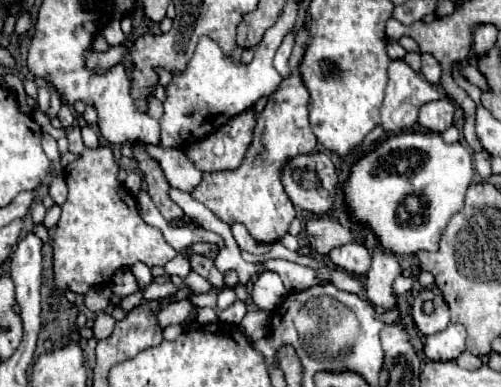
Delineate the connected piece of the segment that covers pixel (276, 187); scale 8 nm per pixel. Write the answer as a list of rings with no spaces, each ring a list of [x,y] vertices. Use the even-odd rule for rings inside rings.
[[[301,27],[295,35],[295,49],[291,55],[291,77],[283,79],[281,89],[273,93],[263,109],[263,113],[257,117],[255,125],[255,145],[261,145],[263,157],[257,159],[245,159],[239,169],[235,171],[219,171],[219,173],[205,173],[203,181],[195,187],[191,193],[193,199],[201,201],[205,207],[209,207],[221,221],[233,223],[239,221],[243,223],[249,233],[265,243],[265,241],[277,241],[281,239],[291,221],[295,219],[295,207],[289,201],[287,193],[283,191],[283,185],[279,181],[279,171],[281,165],[301,153],[311,153],[317,147],[317,137],[311,131],[309,125],[309,113],[307,113],[307,103],[309,103],[309,93],[303,87],[297,65],[303,59],[303,45],[307,43],[309,33],[305,27]]]

